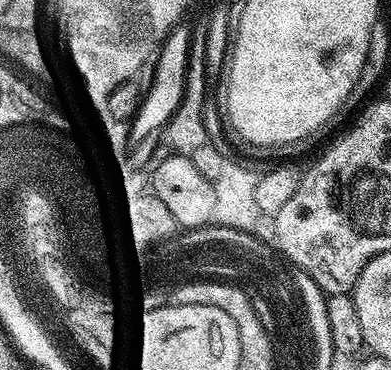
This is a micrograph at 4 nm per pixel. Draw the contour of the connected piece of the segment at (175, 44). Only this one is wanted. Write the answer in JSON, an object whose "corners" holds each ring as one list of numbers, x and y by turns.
{"corners":[[185,22,177,24,168,33,162,48,160,48,153,78,145,92,147,96,131,126,127,140,123,142,123,150,129,156,154,157,158,149,159,133,183,99,187,57,192,38,192,27,185,24]]}

